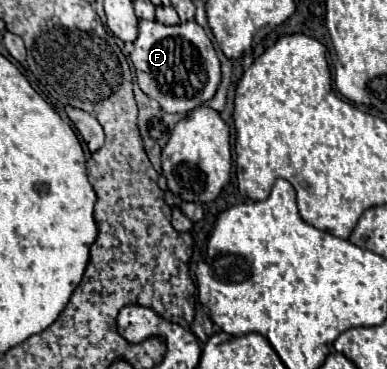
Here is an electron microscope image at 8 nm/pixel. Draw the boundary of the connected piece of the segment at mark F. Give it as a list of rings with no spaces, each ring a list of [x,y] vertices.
[[[140,20],[140,32],[134,46],[130,60],[136,70],[138,86],[146,96],[158,100],[168,114],[190,112],[216,94],[220,84],[220,60],[212,40],[194,20],[176,26]]]

